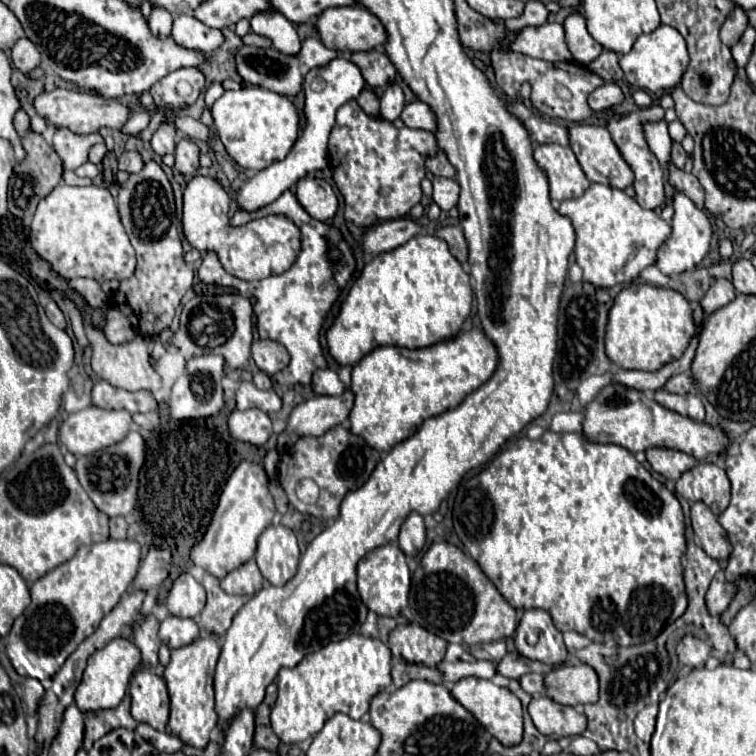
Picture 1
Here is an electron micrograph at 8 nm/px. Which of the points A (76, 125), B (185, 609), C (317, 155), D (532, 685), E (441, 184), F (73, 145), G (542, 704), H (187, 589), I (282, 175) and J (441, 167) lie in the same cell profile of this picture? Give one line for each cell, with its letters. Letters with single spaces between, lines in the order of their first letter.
A
B H
C I
D
E
F
G
J

